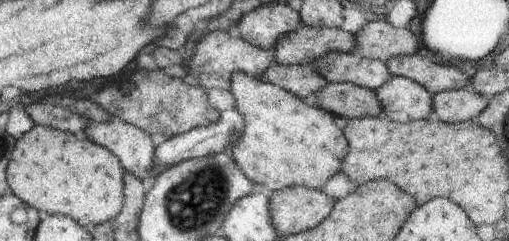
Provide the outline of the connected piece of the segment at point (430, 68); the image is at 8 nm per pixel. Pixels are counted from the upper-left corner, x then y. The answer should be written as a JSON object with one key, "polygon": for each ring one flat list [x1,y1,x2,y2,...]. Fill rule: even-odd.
{"polygon":[[418,54,390,57,384,62,391,76,401,76,418,83,429,95,468,87,469,82,451,65,433,63]]}

